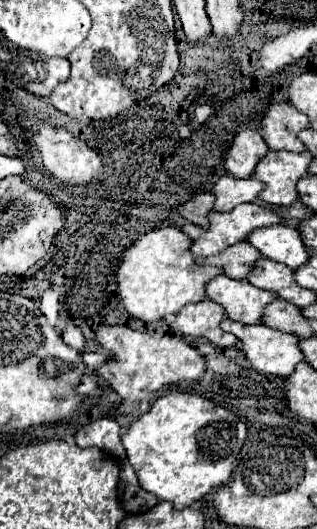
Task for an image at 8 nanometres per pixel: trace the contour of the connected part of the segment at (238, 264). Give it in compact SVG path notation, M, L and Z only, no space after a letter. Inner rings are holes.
M239 242L235 246L229 246L227 250L223 250L223 254L209 258L209 262L215 266L223 266L227 276L231 276L235 280L245 280L249 276L249 272L255 268L259 258L263 258L263 256L259 256L259 250L255 250L255 246L251 246L247 242Z

